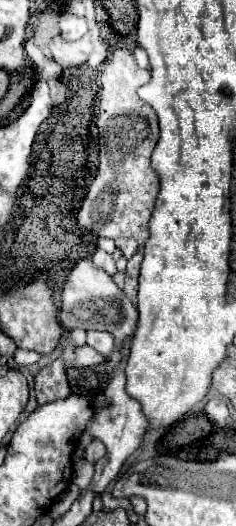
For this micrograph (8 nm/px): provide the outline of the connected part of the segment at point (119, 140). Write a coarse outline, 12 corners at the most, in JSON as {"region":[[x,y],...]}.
{"region":[[148,52],[102,66],[96,178],[78,214],[130,260],[158,196]]}

